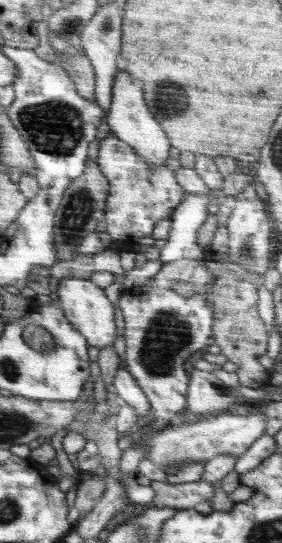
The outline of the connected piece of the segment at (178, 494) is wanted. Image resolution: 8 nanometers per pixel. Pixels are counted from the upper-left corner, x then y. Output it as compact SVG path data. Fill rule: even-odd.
M151 480L150 486L155 490L155 501L152 506L157 508L189 509L197 503L210 502L215 495L215 487L205 480L179 485Z

